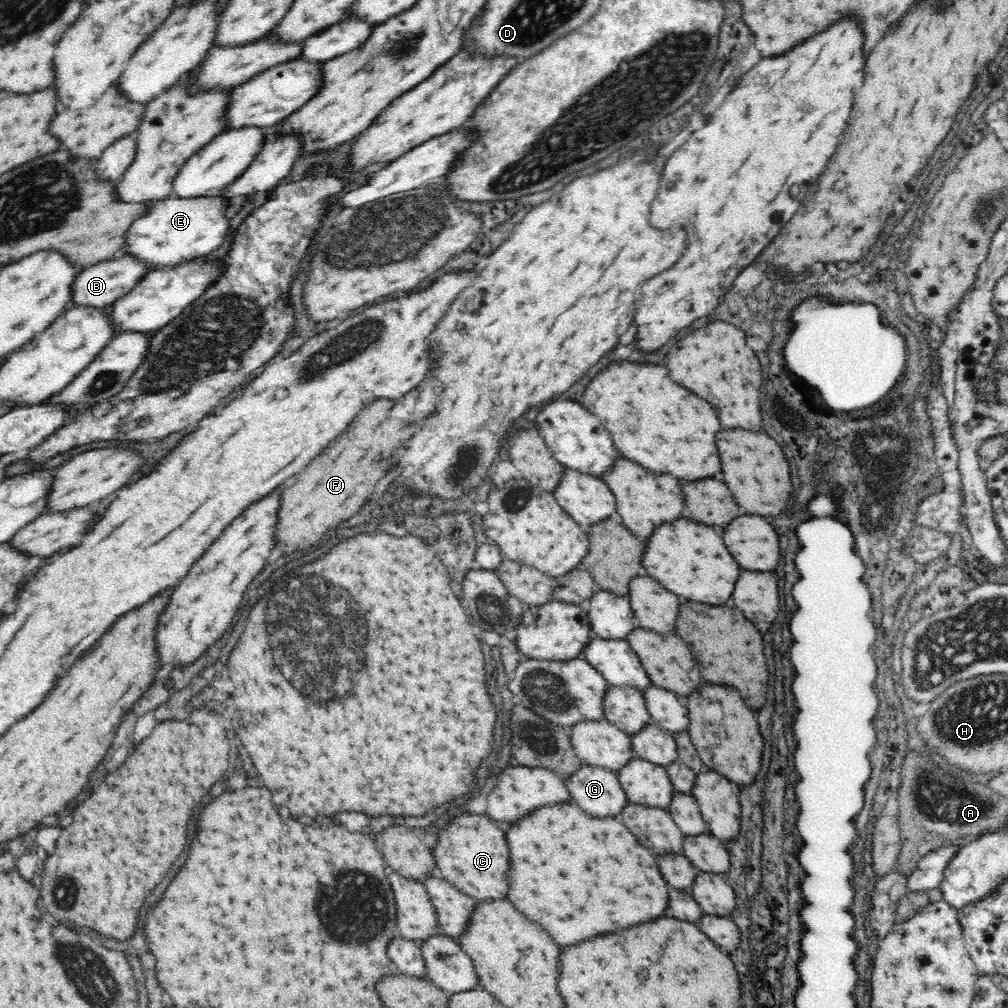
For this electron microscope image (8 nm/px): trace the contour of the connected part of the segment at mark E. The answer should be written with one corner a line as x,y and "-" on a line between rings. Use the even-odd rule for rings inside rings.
220,196
187,199
168,197
149,203
145,214
130,224
120,255
130,255
136,261
146,263
148,270
175,267
216,250
228,236
228,220
226,201

